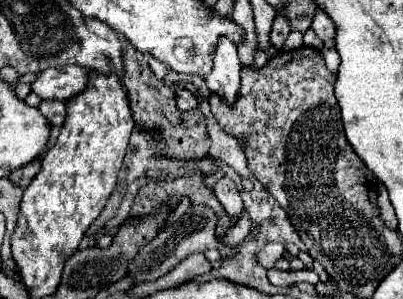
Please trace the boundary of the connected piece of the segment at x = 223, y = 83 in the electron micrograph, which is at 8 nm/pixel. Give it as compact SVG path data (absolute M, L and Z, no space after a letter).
M219 40L219 48L215 50L213 70L205 76L207 86L213 94L221 96L225 104L233 106L239 92L241 82L241 62L237 58L237 48L229 40Z

